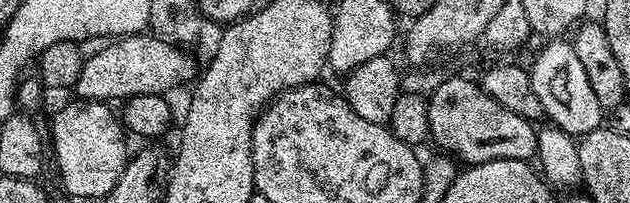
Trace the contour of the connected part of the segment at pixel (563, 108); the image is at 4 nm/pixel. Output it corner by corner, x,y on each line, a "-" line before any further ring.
555,38
545,43
535,63
529,66
529,73
531,90
537,100
541,100
541,108
550,125
572,136
582,136
600,129
605,118
605,107
599,103
597,96
593,96
593,88
589,88
589,76
585,76
585,68
581,68
581,60
577,60
577,52
571,47
570,41
562,42

